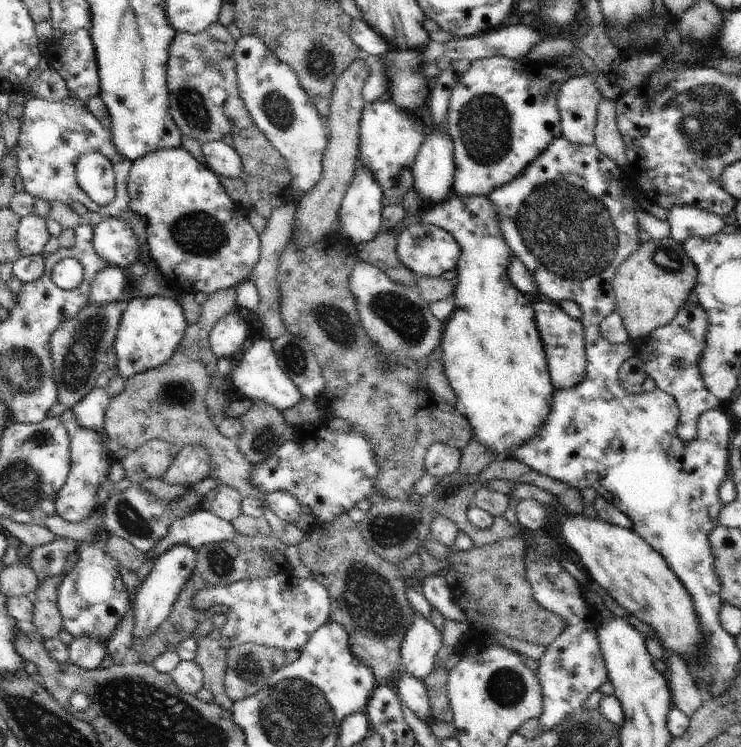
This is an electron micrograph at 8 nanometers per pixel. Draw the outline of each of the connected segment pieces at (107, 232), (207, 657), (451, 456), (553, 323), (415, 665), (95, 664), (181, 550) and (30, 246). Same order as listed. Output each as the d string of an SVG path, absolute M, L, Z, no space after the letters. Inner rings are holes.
M105 217L93 232L93 247L96 254L110 265L126 272L138 261L138 240L125 218Z
M206 635L197 640L197 655L194 661L202 669L203 687L212 692L218 706L230 711L234 702L228 698L224 686L227 650L219 640Z
M434 442L424 459L425 471L432 476L438 476L440 479L446 475L454 475L459 468L461 454L462 452L454 446Z
M538 300L532 304L532 308L546 353L553 387L558 391L576 388L584 380L587 367L585 334L581 320L570 317L557 302L548 303Z
M415 612L401 644L401 669L424 681L442 645L441 631L422 613Z
M74 637L71 643L67 644L69 661L86 670L97 669L107 654L107 644L108 642L101 641L98 637Z
M174 545L155 560L151 572L145 580L143 580L142 584L140 584L134 598L134 639L137 639L138 637L145 639L148 635L151 635L162 622L164 622L164 619L168 618L172 605L178 598L179 592L182 590L188 577L194 570L195 554L196 551L188 548L186 545Z
M34 214L22 217L17 228L16 240L22 257L39 255L51 237L46 228L46 219Z

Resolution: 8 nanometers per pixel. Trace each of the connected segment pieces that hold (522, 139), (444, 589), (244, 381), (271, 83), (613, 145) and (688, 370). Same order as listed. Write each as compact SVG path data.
M496 55L485 59L478 59L471 62L469 69L460 77L460 80L452 89L452 94L449 98L449 107L447 110L449 122L449 134L451 135L454 145L455 171L453 190L461 197L485 196L492 194L494 190L501 186L512 182L516 177L521 175L527 166L530 166L545 150L548 148L549 142L554 138L562 138L560 128L560 115L557 107L557 96L560 94L560 87L568 82L569 75L573 72L568 70L568 65L564 61L531 61L521 59L511 59L510 57L503 57Z
M444 572L430 574L422 579L422 582L422 587L419 590L432 608L438 609L445 619L470 624L463 609L454 602L450 586L444 578Z
M255 338L245 346L242 359L236 362L232 369L231 380L237 396L248 397L252 400L264 399L281 411L304 399L296 385L279 369L272 343L266 339Z
M242 35L233 52L240 98L256 125L274 148L287 160L292 175L286 198L297 202L320 180L324 151L329 143L329 128L300 84L296 71L281 61L256 35Z
M604 99L597 110L595 145L619 167L627 164L627 150L617 127L615 101Z
M692 297L678 309L676 316L668 324L655 328L642 337L644 344L636 350L635 355L656 386L676 399L681 412L677 436L685 443L692 442L697 437L699 419L706 411L723 407L722 402L706 388L699 369L706 348L708 325L708 314L704 307Z

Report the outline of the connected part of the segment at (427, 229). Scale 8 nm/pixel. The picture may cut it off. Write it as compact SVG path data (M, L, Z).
M424 222L412 223L397 236L397 253L404 266L412 270L418 278L440 277L444 272L456 268L462 254L462 247L452 233L442 227Z

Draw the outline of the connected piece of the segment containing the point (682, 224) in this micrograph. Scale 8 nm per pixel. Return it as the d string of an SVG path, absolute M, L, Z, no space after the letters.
M682 205L669 210L668 220L671 237L683 243L688 237L707 237L720 233L724 228L722 216L700 207Z

